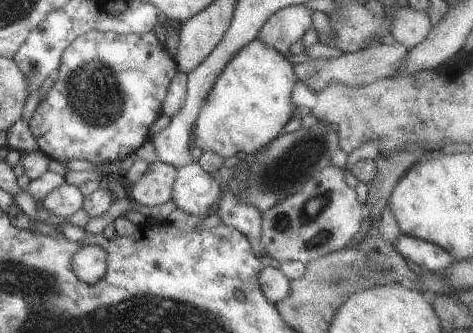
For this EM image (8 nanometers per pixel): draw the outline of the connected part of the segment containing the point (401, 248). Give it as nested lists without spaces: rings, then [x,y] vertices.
[[[399,234],[392,245],[403,259],[411,260],[413,264],[432,273],[444,269],[455,261],[446,250],[435,246],[435,243],[415,237]]]

